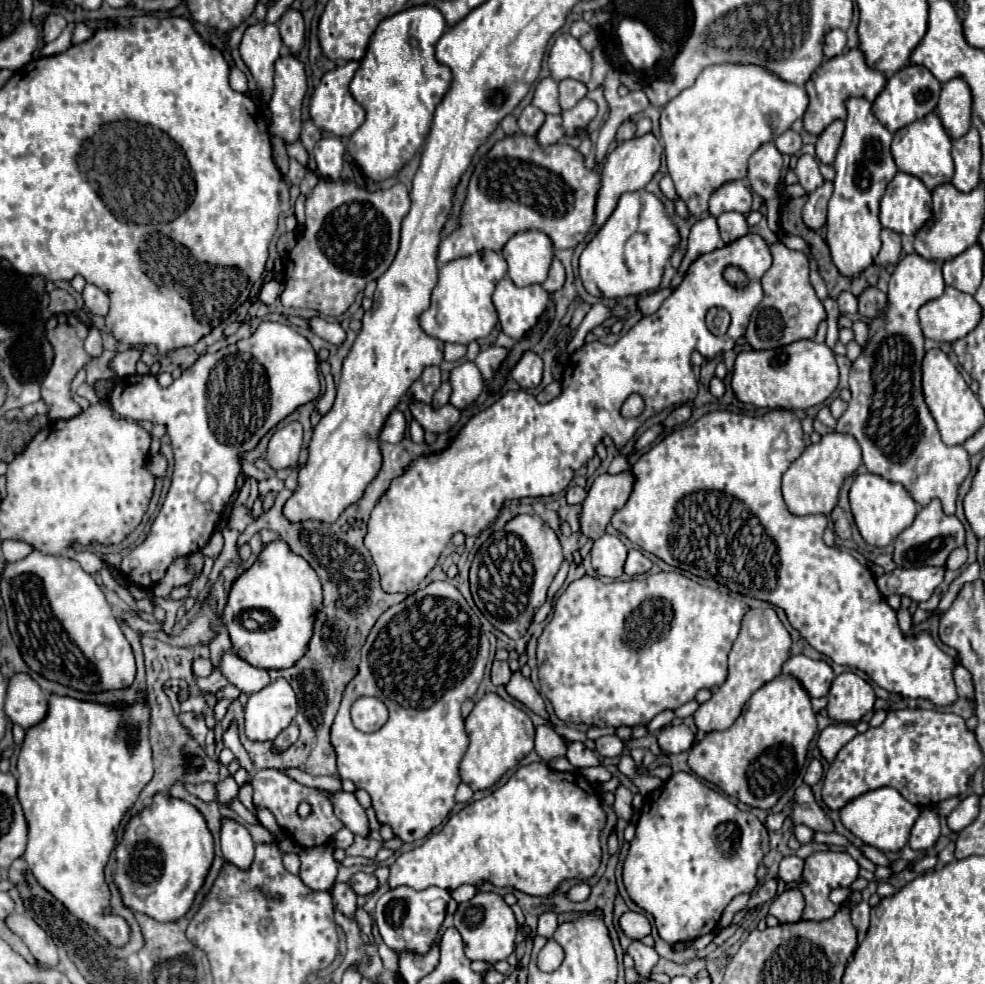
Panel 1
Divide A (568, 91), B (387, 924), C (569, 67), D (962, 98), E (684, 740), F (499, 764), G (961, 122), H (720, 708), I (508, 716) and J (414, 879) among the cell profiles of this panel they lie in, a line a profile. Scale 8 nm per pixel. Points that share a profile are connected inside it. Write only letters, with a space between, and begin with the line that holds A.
A
B
C
D G
E
F I
H
J

